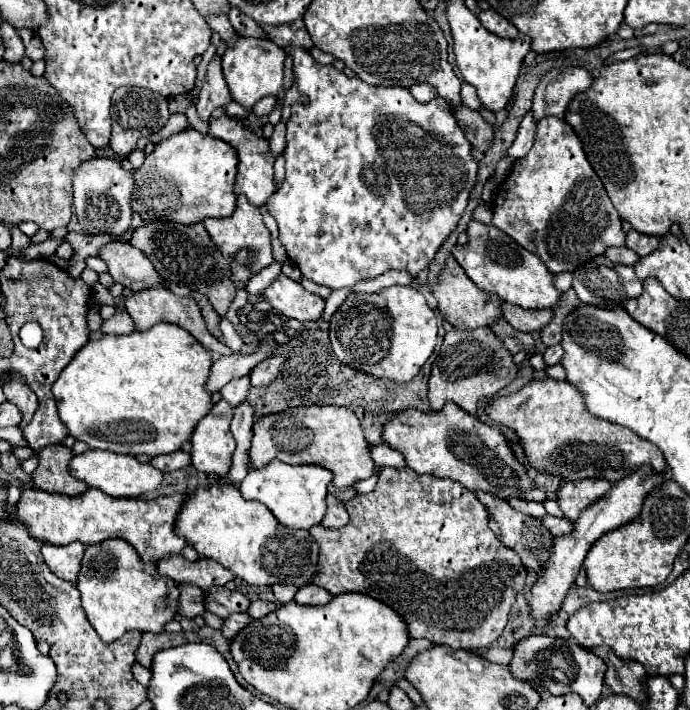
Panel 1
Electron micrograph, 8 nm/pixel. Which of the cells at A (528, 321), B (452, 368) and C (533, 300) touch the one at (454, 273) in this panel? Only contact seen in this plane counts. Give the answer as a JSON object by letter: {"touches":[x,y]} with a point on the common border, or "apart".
{"A":{"touches":[502,309]},"B":{"touches":[472,329]},"C":{"touches":[473,280]}}

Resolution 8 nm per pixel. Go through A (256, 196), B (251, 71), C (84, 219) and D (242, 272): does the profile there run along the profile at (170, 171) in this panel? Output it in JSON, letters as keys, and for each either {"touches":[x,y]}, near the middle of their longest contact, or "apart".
{"A":{"touches":[237,157]},"B":"apart","C":{"touches":[133,191]},"D":{"touches":[224,217]}}

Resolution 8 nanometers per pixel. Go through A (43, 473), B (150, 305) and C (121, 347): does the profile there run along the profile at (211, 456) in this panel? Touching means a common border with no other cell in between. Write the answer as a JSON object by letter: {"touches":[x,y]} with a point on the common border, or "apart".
{"A":"apart","B":"apart","C":{"touches":[198,422]}}

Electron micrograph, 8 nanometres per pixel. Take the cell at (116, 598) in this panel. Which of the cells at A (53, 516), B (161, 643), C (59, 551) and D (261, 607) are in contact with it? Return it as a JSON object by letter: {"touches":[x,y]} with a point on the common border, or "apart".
{"A":{"touches":[128,543]},"B":{"touches":[154,633]},"C":{"touches":[80,564]},"D":"apart"}

